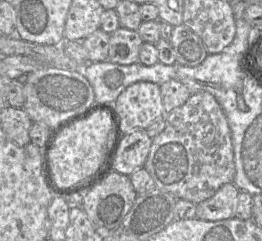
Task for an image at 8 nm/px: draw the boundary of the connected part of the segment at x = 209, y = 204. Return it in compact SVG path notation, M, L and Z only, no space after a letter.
M234 183L222 185L209 199L196 205L196 218L219 221L235 217L240 189Z

